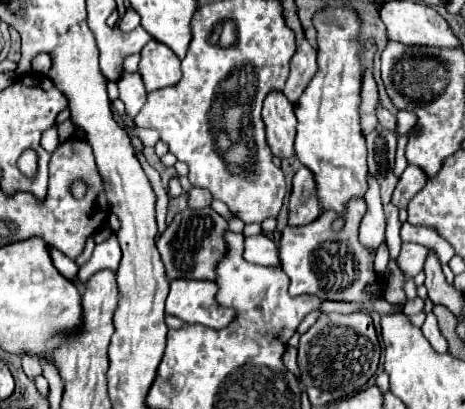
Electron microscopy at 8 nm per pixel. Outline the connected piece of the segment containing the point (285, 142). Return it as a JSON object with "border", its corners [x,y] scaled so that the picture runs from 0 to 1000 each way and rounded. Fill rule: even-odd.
{"border":[[[578,225],[566,249],[566,298],[587,377],[600,386],[626,386],[634,377],[630,342],[639,328],[639,293],[630,279],[630,254],[609,225]]]}

